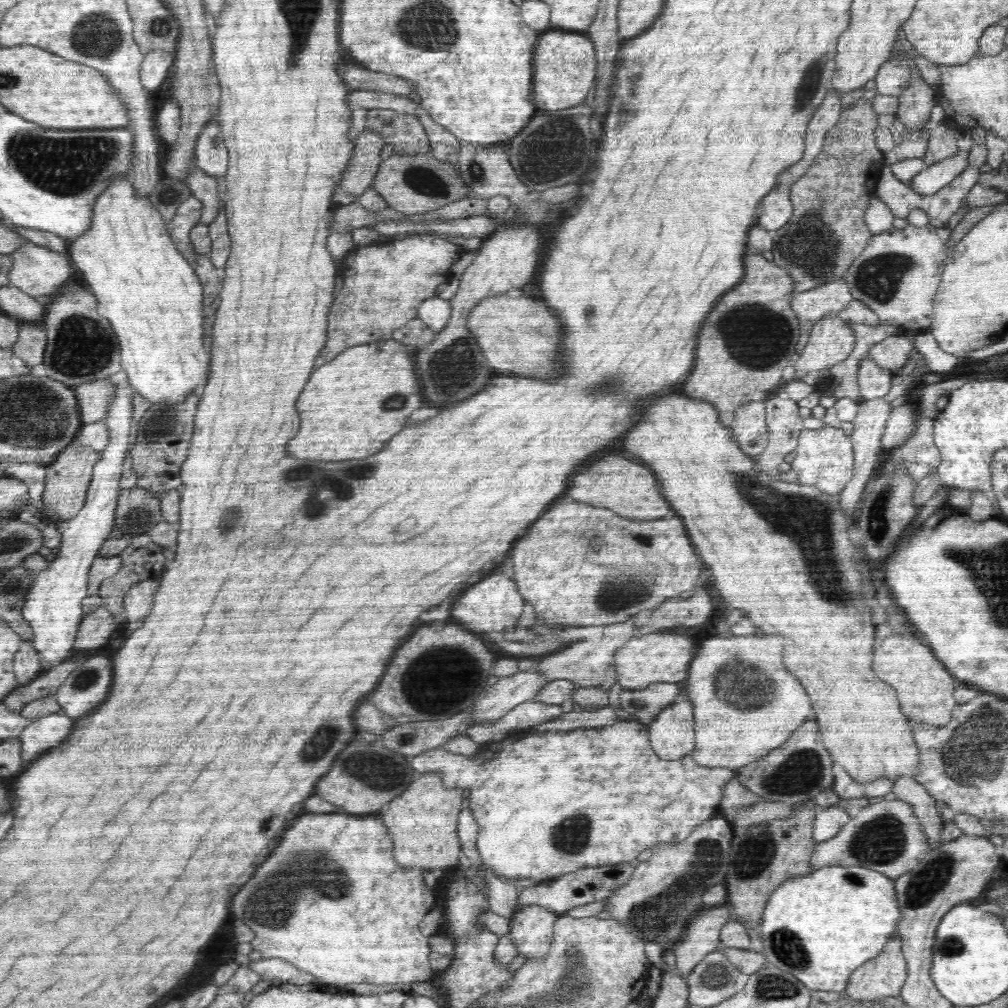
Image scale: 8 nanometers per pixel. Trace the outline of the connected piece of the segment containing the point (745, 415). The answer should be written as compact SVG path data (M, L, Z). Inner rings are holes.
M747 399L735 409L730 429L744 454L756 458L768 444L765 401Z

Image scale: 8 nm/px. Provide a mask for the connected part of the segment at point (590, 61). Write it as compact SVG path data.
M544 32L534 53L533 105L550 112L579 105L592 90L596 68L594 43L583 32Z

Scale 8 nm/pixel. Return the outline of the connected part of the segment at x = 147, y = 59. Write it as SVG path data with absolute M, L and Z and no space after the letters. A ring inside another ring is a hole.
M152 50L144 56L141 64L141 81L146 91L158 90L166 78L170 78L175 57L163 50Z

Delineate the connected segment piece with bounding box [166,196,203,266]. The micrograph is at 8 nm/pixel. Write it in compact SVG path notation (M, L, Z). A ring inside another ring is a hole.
M192 196L177 208L176 215L167 221L167 230L178 249L178 252L194 266L197 252L192 247L190 232L194 226L201 223L202 202Z

